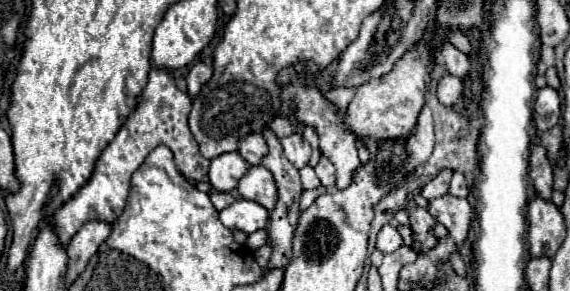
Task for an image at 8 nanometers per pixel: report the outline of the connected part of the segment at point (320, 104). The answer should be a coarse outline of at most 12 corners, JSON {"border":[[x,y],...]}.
{"border":[[285,69],[295,87],[297,119],[315,127],[321,153],[337,169],[337,189],[349,187],[357,159],[355,135],[343,115]]}

